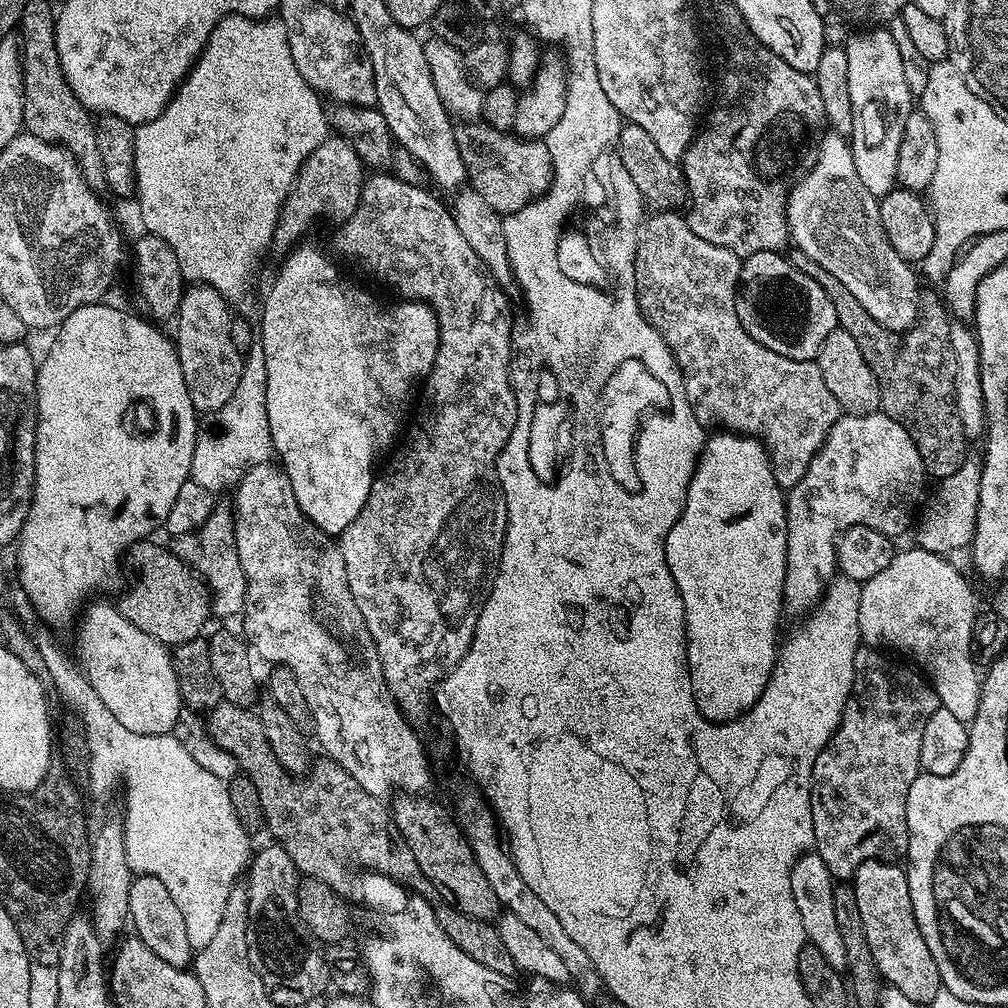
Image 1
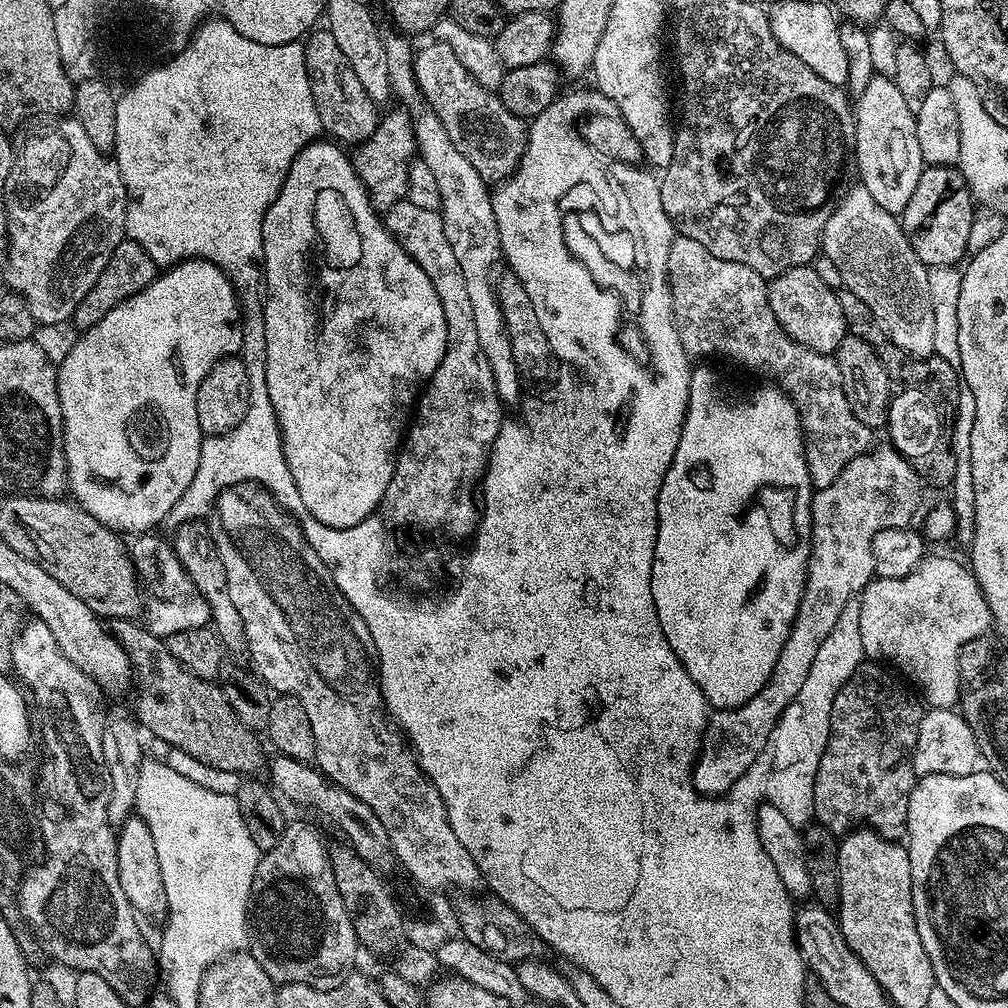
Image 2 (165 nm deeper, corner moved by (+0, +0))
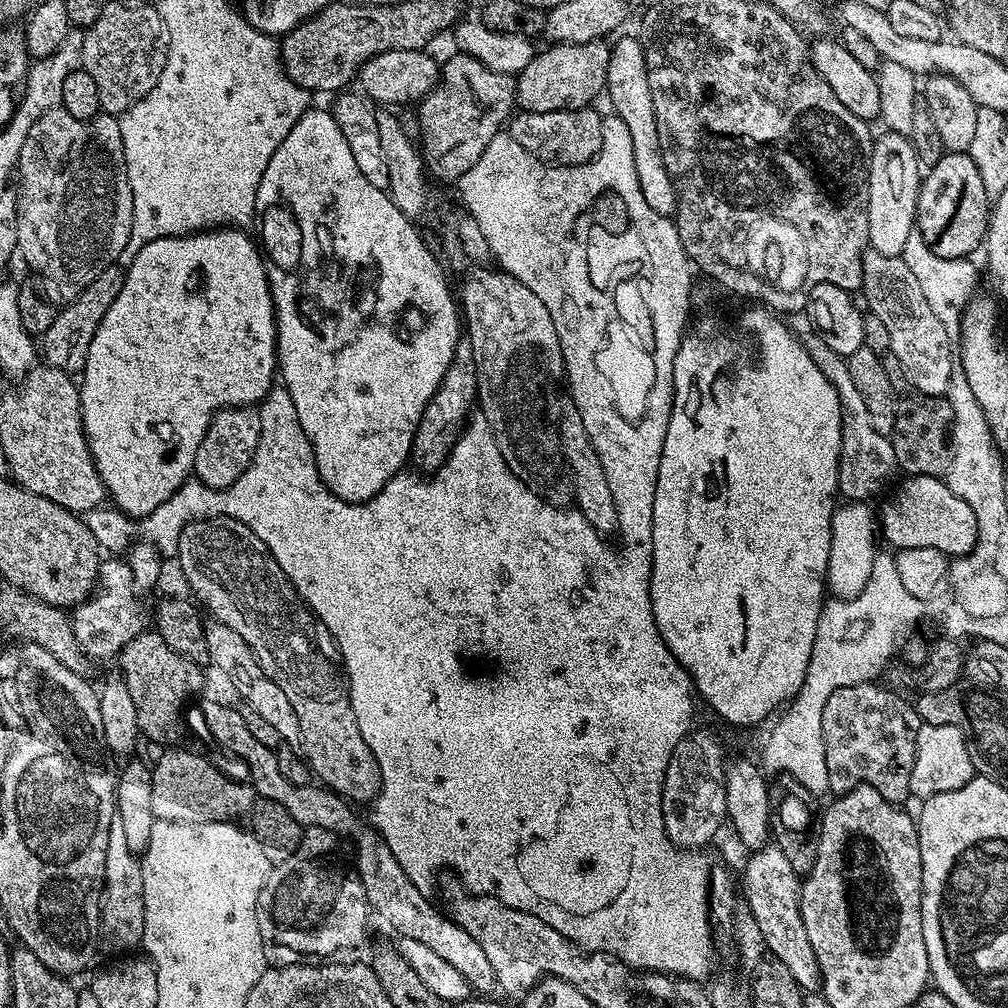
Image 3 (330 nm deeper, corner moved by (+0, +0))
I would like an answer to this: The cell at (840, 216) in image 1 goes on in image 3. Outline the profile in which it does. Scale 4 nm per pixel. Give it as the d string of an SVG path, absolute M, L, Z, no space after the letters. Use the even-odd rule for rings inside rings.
M873 250L861 255L860 270L863 303L867 311L877 315L882 326L886 326L891 355L896 355L905 378L920 391L917 393L921 397L943 397L954 375L954 360L948 357L951 352L953 355L954 348L948 345L949 329L944 328L938 318L934 318L934 310L930 310L930 305L922 295L922 286L918 286L918 278L910 274L910 266L906 266L899 256L886 257Z

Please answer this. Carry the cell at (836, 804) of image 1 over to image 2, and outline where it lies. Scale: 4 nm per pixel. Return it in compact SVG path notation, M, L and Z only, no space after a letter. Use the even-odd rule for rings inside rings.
M865 662L854 670L854 674L838 690L834 698L834 706L830 706L830 738L826 742L826 750L822 754L822 762L818 762L818 774L814 778L814 810L812 811L815 823L822 825L826 830L834 834L847 834L861 826L867 826L882 838L897 842L905 839L908 830L908 807L910 806L910 794L914 790L918 779L914 766L912 765L912 755L914 746L918 742L918 726L921 718L924 717L925 709L921 701L911 696L894 677L888 672L883 672L881 665L876 662Z

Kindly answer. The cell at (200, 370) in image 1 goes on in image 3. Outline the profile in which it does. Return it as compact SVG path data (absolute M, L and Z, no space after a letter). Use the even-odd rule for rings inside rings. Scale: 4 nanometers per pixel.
M255 407L222 408L208 423L202 446L196 451L195 479L207 488L223 490L231 486L242 473L248 469L262 434L260 413Z

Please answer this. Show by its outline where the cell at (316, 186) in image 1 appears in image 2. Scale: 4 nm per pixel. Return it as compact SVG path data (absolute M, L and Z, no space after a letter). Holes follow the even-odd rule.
M399 111L388 112L385 116L383 113L374 134L370 134L370 138L366 138L350 156L357 178L364 183L373 208L380 214L388 212L390 206L408 196L408 167L417 155L412 118L407 111Z

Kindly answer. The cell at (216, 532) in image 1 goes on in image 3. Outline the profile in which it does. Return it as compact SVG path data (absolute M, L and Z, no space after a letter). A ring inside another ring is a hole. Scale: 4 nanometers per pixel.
M108 558L101 563L98 583L91 596L82 604L71 609L74 638L85 655L91 659L104 660L117 657L119 652L133 638L145 631L150 624L150 616L144 613L142 605L136 601L132 582L132 571L120 558Z

